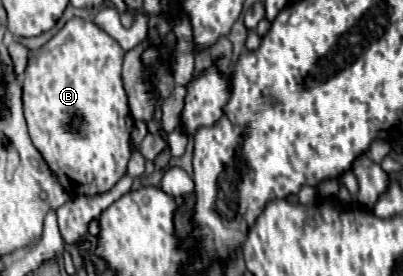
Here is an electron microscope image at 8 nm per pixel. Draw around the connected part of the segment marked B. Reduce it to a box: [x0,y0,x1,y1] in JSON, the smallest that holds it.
[21,18,134,196]

